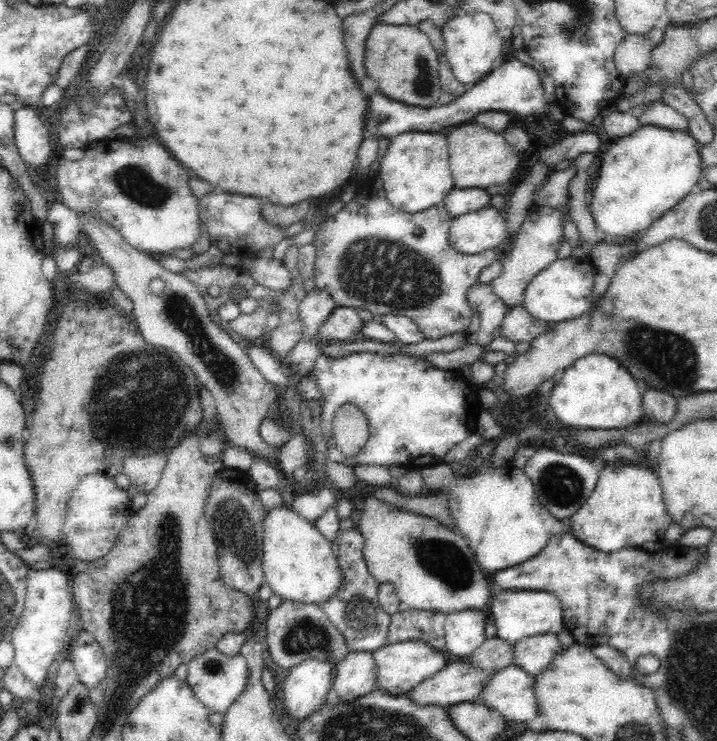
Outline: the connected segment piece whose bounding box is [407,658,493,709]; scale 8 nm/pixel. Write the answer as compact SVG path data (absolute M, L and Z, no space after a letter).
M450 659L442 670L414 686L407 694L418 706L446 709L460 702L476 702L492 674L474 668L467 659Z

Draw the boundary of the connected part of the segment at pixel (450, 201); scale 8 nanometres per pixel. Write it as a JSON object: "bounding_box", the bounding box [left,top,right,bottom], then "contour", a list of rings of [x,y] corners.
{"bounding_box":[442,187,491,217],"contour":[[[454,187],[446,194],[442,204],[447,208],[450,216],[458,217],[491,206],[490,193],[481,188]]]}

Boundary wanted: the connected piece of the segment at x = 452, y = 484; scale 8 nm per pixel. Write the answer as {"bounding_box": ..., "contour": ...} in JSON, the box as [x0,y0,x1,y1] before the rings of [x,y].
{"bounding_box":[418,463,565,574],"contour":[[[447,463],[441,468],[425,467],[418,472],[426,493],[435,494],[437,486],[441,486],[447,494],[456,531],[471,546],[486,574],[526,562],[536,556],[550,538],[565,529],[562,520],[540,506],[532,481],[517,466],[487,468],[468,478],[461,473],[455,475]]]}

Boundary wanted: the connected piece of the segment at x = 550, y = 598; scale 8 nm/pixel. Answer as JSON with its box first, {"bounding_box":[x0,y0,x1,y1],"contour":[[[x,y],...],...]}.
{"bounding_box":[488,590,565,644],"contour":[[[498,590],[489,602],[488,618],[497,628],[497,635],[512,644],[524,637],[531,637],[546,632],[558,633],[565,628],[563,610],[555,594],[545,590]]]}

